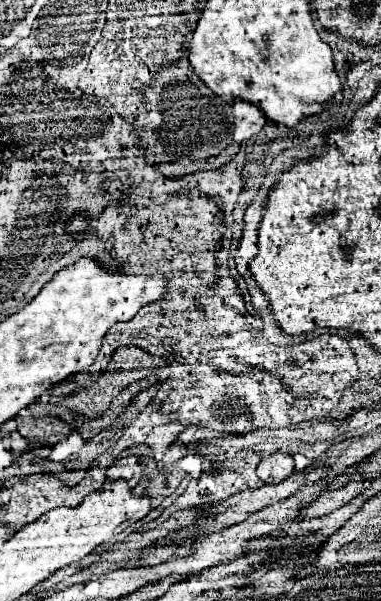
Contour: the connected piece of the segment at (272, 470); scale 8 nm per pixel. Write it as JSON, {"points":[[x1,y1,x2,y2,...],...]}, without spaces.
{"points":[[283,451,273,453,271,457,263,459,257,467,257,477,263,483,281,483,291,473,293,473,293,457]]}

